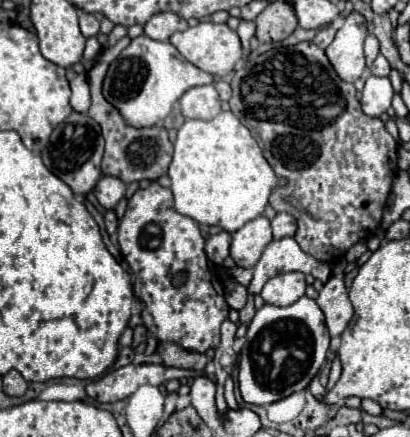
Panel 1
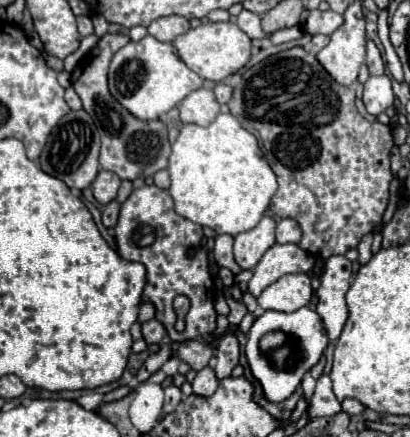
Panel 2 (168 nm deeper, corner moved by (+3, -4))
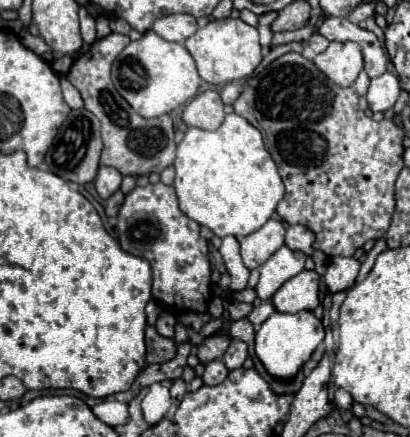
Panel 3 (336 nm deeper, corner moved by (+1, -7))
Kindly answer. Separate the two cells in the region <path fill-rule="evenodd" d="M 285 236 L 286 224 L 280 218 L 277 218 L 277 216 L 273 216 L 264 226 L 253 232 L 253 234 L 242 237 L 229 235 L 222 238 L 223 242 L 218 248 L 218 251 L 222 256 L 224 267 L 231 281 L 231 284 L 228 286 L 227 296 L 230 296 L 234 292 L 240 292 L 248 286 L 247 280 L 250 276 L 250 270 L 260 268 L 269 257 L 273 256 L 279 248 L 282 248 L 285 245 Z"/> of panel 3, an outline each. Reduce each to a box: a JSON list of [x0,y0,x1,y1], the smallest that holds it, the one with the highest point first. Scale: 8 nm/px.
[[238,216,286,270],[218,236,249,296]]

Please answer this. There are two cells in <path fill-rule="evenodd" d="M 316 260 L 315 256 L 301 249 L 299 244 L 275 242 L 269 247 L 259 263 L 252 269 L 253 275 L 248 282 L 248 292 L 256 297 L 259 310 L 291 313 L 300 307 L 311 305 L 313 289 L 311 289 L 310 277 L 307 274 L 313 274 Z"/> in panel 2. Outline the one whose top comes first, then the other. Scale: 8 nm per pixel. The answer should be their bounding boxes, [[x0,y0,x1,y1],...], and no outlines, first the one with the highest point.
[[248,242,316,298],[256,273,313,313]]

